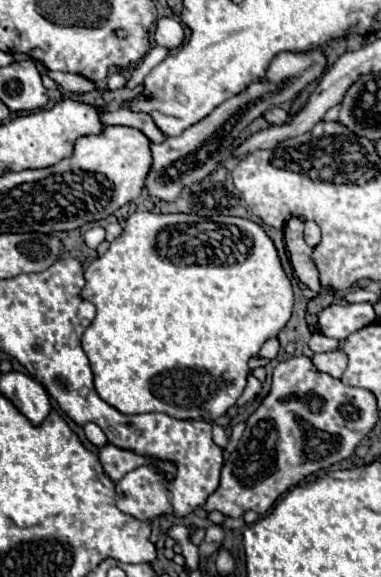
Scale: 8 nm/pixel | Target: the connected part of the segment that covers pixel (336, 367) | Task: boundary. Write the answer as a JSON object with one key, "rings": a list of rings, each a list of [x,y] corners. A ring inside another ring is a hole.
{"rings":[[[335,349],[335,351],[329,351],[329,353],[317,353],[311,359],[313,359],[313,365],[319,371],[329,373],[331,377],[337,377],[337,379],[347,369],[347,355],[343,353],[343,349]]]}

